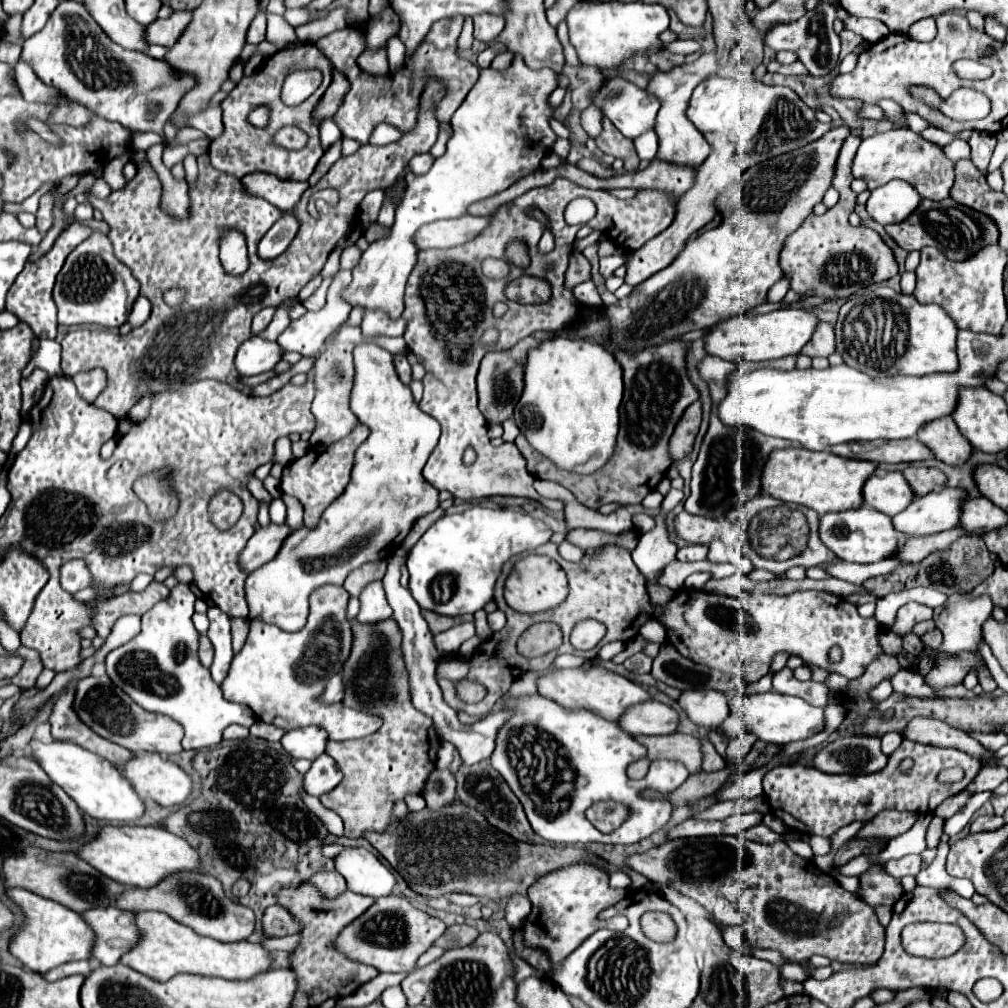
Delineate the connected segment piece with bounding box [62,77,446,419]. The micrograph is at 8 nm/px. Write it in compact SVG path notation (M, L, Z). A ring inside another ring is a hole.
M428 77L428 83L420 95L420 113L418 113L418 121L414 125L412 131L404 133L400 141L394 141L390 145L366 145L360 147L354 155L350 157L340 157L330 171L318 181L316 187L310 187L302 201L298 203L298 219L300 219L300 231L296 235L296 239L290 243L290 247L278 255L276 259L262 259L258 257L258 243L260 239L266 235L266 231L270 229L270 219L278 219L278 209L268 203L262 197L250 195L246 191L246 187L242 185L242 181L230 173L218 171L212 167L210 157L204 153L198 157L198 185L194 189L190 189L190 201L192 201L192 217L186 221L176 221L172 217L166 217L160 211L160 193L162 193L162 185L160 179L156 175L156 171L152 169L146 151L134 151L130 161L138 167L138 173L132 181L126 183L126 187L112 191L108 199L100 201L100 199L90 199L92 207L98 209L104 215L104 221L108 223L110 231L108 231L108 239L114 245L114 255L118 261L122 261L132 275L140 281L140 295L148 297L152 301L152 315L150 319L132 329L128 335L112 335L110 331L100 331L100 329L78 329L78 331L70 331L64 339L62 339L62 371L64 375L73 377L76 373L90 371L94 367L104 367L104 371L108 373L108 387L98 395L98 399L94 401L96 407L106 409L108 413L112 413L116 419L122 419L128 415L130 407L138 401L138 397L146 391L154 393L154 391L164 391L170 387L178 387L178 381L194 381L194 379L218 379L222 383L230 383L232 387L250 393L250 389L240 387L238 385L238 373L234 371L234 355L236 349L244 343L244 339L250 337L250 323L252 317L268 305L280 305L286 299L294 299L298 295L298 291L310 283L324 267L330 251L334 251L334 247L338 245L340 239L344 239L348 235L348 231L352 229L356 215L358 215L358 207L364 199L364 195L376 187L380 189L388 189L396 183L396 179L404 173L408 161L414 155L420 153L428 153L430 147L436 143L438 137L438 121L436 121L436 105L442 101L442 97L446 95L446 85L442 79L438 77ZM326 187L334 187L340 193L340 203L336 207L332 207L328 211L328 215L322 215L320 219L312 219L310 213L306 211L308 199L314 191L326 189ZM220 227L234 227L238 231L242 231L246 235L248 241L248 259L250 259L250 267L248 271L244 271L242 275L228 275L218 259L218 229ZM170 287L184 287L186 289L186 305L172 309L162 301L162 293Z

